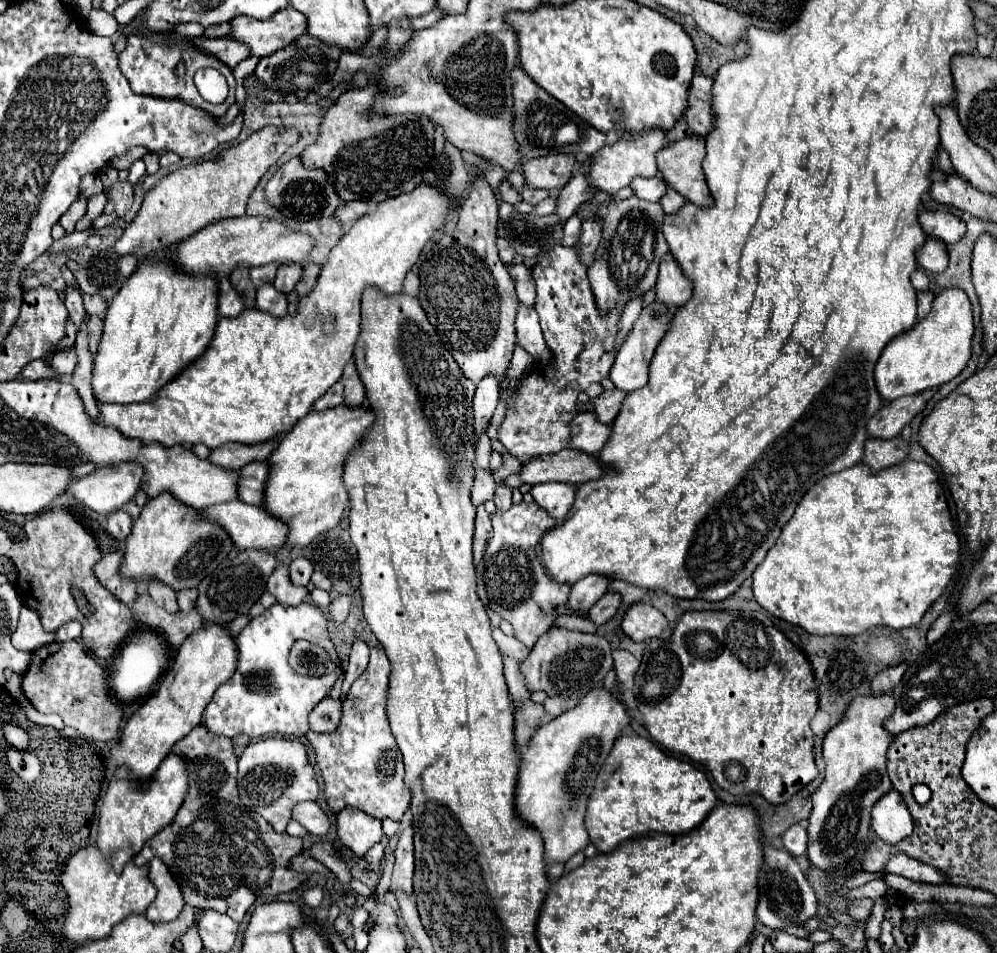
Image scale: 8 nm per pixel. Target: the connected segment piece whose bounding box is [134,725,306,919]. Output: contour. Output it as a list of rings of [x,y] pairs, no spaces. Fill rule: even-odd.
[[[194,727],[180,739],[172,753],[184,759],[188,793],[174,821],[150,839],[136,855],[138,867],[160,859],[182,889],[184,901],[198,901],[204,909],[240,913],[240,919],[260,897],[274,897],[296,889],[306,875],[286,871],[286,865],[302,849],[300,837],[276,833],[268,821],[250,813],[238,799],[236,769],[238,757],[232,741]]]

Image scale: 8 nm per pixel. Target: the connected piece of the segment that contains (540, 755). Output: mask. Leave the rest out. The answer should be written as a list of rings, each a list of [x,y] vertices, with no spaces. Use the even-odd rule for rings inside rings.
[[[600,687],[588,691],[574,709],[544,723],[532,735],[526,755],[522,751],[516,811],[542,833],[546,863],[566,863],[588,845],[584,813],[594,787],[594,775],[602,769],[614,741],[628,727],[630,715],[624,701],[614,689]]]

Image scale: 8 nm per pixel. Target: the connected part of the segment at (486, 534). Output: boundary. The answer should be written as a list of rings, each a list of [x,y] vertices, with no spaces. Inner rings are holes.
[[[484,505],[476,509],[476,531],[474,531],[474,563],[478,565],[484,557],[484,549],[488,545],[488,539],[492,537],[492,523],[490,515],[484,511]]]

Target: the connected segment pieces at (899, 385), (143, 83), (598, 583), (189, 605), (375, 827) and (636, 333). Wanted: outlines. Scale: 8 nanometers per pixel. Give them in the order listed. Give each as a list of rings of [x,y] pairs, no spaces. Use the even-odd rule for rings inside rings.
[[[956,287],[940,291],[932,303],[930,313],[908,333],[892,339],[882,351],[874,367],[874,381],[880,397],[884,401],[894,401],[902,395],[916,395],[952,381],[970,359],[972,335],[974,323],[966,293]]]
[[[128,37],[126,41],[126,49],[120,53],[120,59],[118,59],[118,67],[122,71],[122,75],[128,79],[132,91],[140,93],[140,95],[150,95],[150,97],[158,97],[158,99],[180,99],[180,101],[186,101],[202,111],[208,111],[212,113],[214,117],[220,117],[228,111],[228,107],[234,103],[234,89],[236,89],[236,79],[232,75],[232,71],[220,63],[216,57],[210,57],[198,49],[192,49],[192,47],[182,47],[182,41],[180,39],[172,39],[170,43],[164,43],[164,45],[154,45],[150,43],[148,39],[142,39],[142,37]],[[184,59],[186,63],[186,73],[184,75],[176,75],[176,65],[178,61]],[[198,67],[214,67],[218,69],[226,81],[228,81],[228,87],[230,87],[230,93],[228,93],[228,99],[220,105],[212,105],[208,101],[204,101],[194,85],[194,73],[198,71]]]
[[[590,575],[580,579],[576,585],[572,585],[568,607],[576,611],[590,611],[590,607],[606,593],[608,583],[610,581],[600,575]]]
[[[196,589],[180,591],[180,593],[178,593],[178,605],[180,605],[180,611],[190,613],[190,611],[196,607],[196,595],[198,595]]]
[[[346,807],[336,815],[336,833],[340,843],[358,857],[364,857],[368,849],[382,841],[380,821],[352,807]]]
[[[652,303],[652,305],[642,309],[638,321],[634,323],[634,329],[628,333],[624,345],[620,347],[620,351],[616,355],[616,361],[614,361],[612,369],[610,369],[610,381],[614,383],[616,389],[630,393],[630,391],[636,391],[636,389],[640,389],[640,387],[644,387],[648,383],[650,359],[654,357],[654,349],[658,347],[660,339],[668,331],[672,315],[674,315],[674,309],[664,309],[658,303]]]

